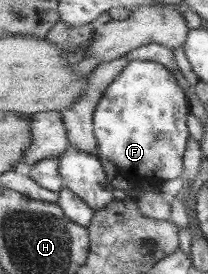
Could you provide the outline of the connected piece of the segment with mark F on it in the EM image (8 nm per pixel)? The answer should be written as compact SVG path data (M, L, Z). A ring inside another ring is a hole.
M135 60L110 84L94 115L95 136L98 140L98 159L110 160L122 177L132 182L146 177L152 184L181 178L185 170L185 155L191 142L188 130L190 106L178 81L158 62Z

